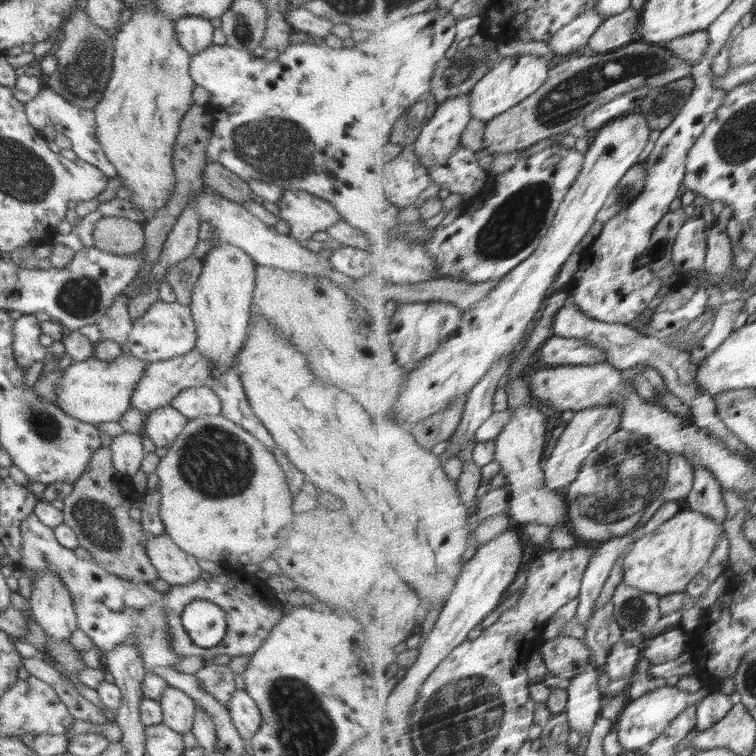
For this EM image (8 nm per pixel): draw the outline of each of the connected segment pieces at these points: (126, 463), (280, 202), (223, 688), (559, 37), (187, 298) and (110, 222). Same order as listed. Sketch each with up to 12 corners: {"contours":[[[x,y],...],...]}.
{"contours":[[[142,434],[112,437],[113,469],[119,476],[140,471]],[[285,190],[277,200],[289,236],[306,243],[342,218],[323,198]],[[227,665],[203,666],[195,672],[201,687],[225,707],[236,690]],[[596,9],[550,37],[554,54],[589,46],[608,20]],[[199,254],[167,268],[164,281],[189,306],[202,271]],[[103,216],[94,247],[134,254],[145,243],[143,224]]]}

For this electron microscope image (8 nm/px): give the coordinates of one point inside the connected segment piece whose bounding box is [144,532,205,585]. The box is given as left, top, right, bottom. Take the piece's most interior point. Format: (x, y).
(174, 566)

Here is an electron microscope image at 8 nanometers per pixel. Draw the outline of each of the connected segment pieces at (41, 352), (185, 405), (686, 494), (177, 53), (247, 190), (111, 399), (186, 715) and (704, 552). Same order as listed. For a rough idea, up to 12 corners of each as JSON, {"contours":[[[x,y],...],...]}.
{"contours":[[[33,314],[13,323],[12,351],[24,372],[49,358]],[[208,385],[180,391],[170,405],[189,419],[221,414]],[[672,453],[662,496],[685,503],[696,480],[693,464]],[[152,5],[114,34],[93,110],[130,202],[148,216],[176,182],[191,56]],[[205,162],[203,179],[228,200],[259,200],[245,180],[219,162]],[[125,349],[73,361],[56,404],[93,424],[119,421],[147,363]],[[168,685],[159,698],[163,723],[181,735],[193,727],[196,702]],[[687,507],[635,542],[624,583],[687,592],[719,548],[721,524]]]}

